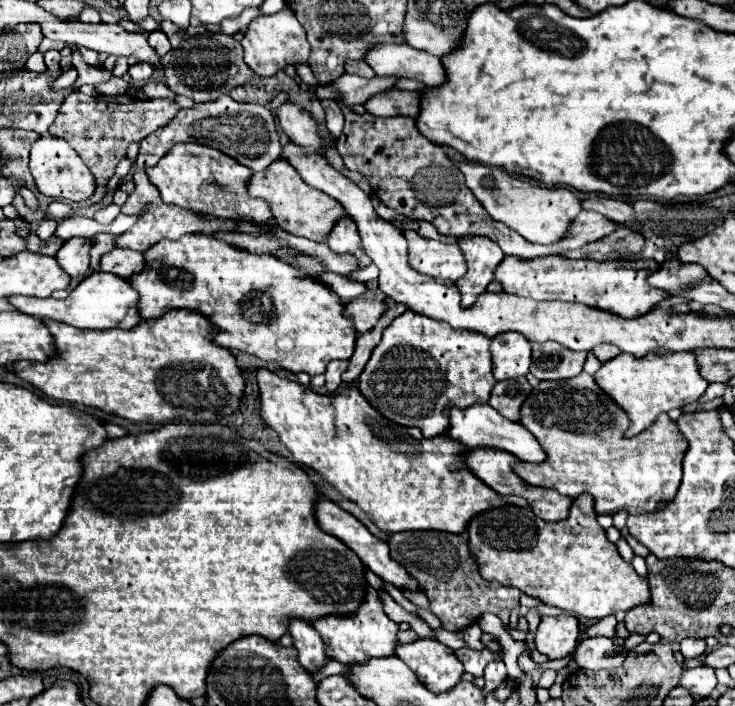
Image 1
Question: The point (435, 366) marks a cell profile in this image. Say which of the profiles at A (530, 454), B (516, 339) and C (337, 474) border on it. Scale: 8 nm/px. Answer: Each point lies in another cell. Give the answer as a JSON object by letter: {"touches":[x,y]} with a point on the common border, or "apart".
{"A":{"touches":[460,408]},"B":{"touches":[492,361]},"C":{"touches":[392,420]}}

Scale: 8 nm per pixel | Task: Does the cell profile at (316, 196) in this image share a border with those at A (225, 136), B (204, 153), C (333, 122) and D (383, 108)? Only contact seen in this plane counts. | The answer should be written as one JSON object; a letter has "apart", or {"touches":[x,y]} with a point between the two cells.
{"A":{"touches":[267,166]},"B":{"touches":[262,198]},"C":"apart","D":"apart"}

